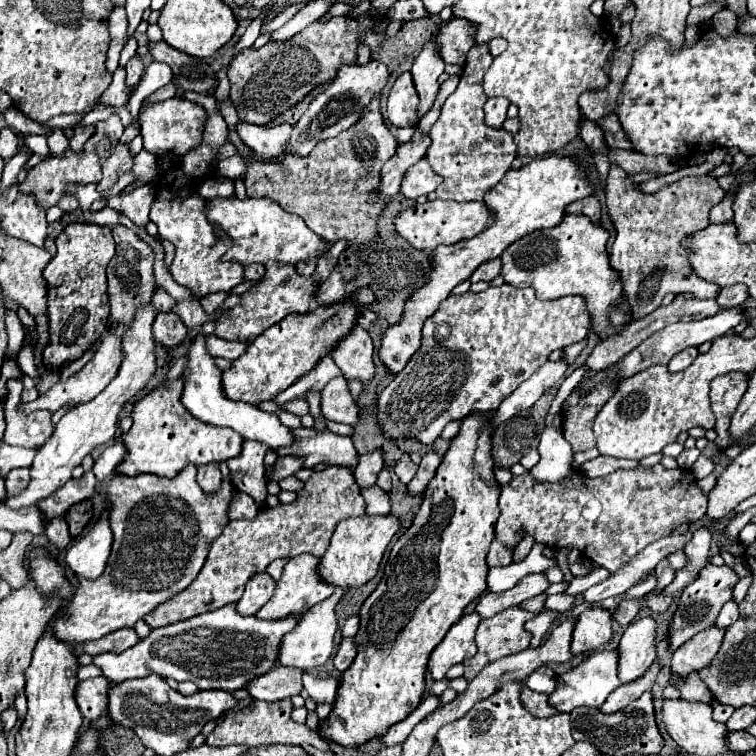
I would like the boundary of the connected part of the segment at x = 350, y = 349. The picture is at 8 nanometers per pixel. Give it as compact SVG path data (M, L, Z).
M360 325L350 333L350 337L342 339L330 355L346 379L368 383L376 373L376 365L372 361L374 345L370 335Z

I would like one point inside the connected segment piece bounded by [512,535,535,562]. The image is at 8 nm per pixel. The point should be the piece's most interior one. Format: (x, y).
(523, 548)

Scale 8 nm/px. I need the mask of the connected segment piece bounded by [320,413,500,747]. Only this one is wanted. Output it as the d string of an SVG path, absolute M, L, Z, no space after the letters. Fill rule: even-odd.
M478 413L478 417L466 417L466 421L460 421L460 431L450 441L450 447L434 479L426 487L424 501L412 527L406 529L392 547L382 581L364 601L360 609L360 631L354 637L358 655L352 667L342 677L332 713L320 725L320 735L324 739L336 741L344 747L358 747L372 737L386 733L390 725L410 715L424 695L424 673L430 653L444 639L448 629L462 619L468 603L486 589L486 553L490 543L494 541L494 525L500 513L500 483L494 479L494 459L490 453L494 435L494 429L490 429L490 417L494 417L494 413ZM408 599L422 599L412 611L410 619Z

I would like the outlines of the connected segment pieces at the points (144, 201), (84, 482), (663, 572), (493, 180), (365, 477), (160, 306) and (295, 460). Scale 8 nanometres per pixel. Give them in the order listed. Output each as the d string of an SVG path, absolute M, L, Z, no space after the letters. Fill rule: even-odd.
M142 185L128 195L110 197L108 207L126 213L130 217L130 221L134 221L134 225L144 229L150 221L148 211L150 211L150 203L154 201L154 193L156 193L156 189L152 185Z
M86 471L80 479L70 479L66 485L62 485L58 491L54 491L48 499L40 501L38 507L46 511L48 517L62 517L74 503L80 503L84 499L90 499L96 489L96 475L92 471Z
M662 561L660 565L658 565L658 573L656 573L656 577L658 577L658 585L656 585L656 593L658 591L662 591L672 579L674 579L674 569L672 567L668 567L668 563L666 561Z
M480 43L468 51L460 83L456 91L446 99L440 119L430 129L432 145L426 153L426 159L432 169L444 179L436 189L436 195L440 199L482 203L484 195L504 177L504 173L516 159L516 145L512 141L512 135L504 129L494 129L484 121L482 107L488 97L482 89L482 77L486 75L486 69L490 69L492 59L494 57L490 55L488 43Z
M374 451L374 453L368 453L368 455L362 455L356 469L354 469L354 477L356 477L356 483L360 487L372 487L376 485L376 479L378 479L378 473L384 469L384 461L382 461L382 455L380 451Z
M159 287L154 294L153 304L158 312L172 312L176 300L173 299L163 288Z
M278 457L272 471L266 473L266 481L280 483L284 477L298 473L304 467L304 457Z

